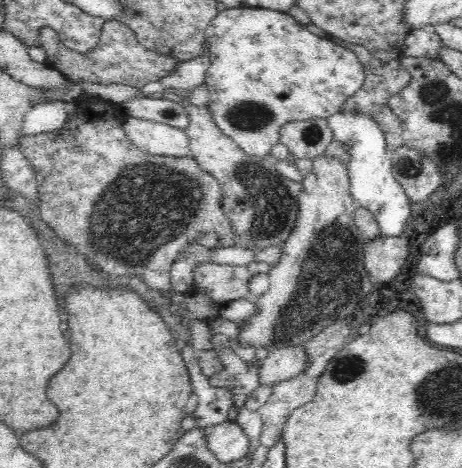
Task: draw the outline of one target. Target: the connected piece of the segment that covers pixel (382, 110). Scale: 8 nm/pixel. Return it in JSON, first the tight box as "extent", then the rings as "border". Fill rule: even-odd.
{"extent":[331,37,411,154],"border":[[[332,37],[331,39],[342,47],[351,48],[351,50],[353,50],[357,55],[357,58],[361,61],[361,64],[363,64],[366,73],[366,79],[364,80],[363,87],[358,91],[355,91],[355,94],[352,94],[346,100],[346,102],[341,106],[341,111],[345,111],[345,113],[348,113],[349,111],[359,111],[359,113],[365,113],[365,115],[373,117],[385,133],[385,146],[391,154],[396,148],[403,145],[404,142],[402,137],[403,127],[401,127],[401,121],[391,110],[388,102],[389,98],[391,98],[393,94],[397,94],[397,92],[403,90],[403,88],[409,84],[411,80],[411,73],[409,73],[409,71],[400,64],[400,60],[382,62],[365,46],[344,42],[339,37]]]}

